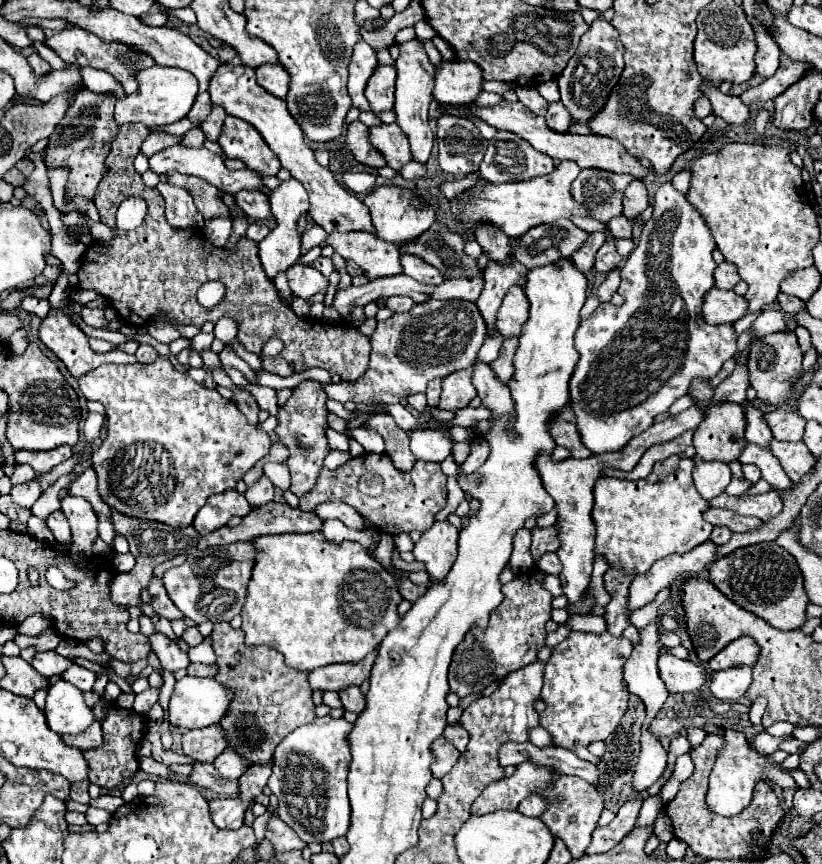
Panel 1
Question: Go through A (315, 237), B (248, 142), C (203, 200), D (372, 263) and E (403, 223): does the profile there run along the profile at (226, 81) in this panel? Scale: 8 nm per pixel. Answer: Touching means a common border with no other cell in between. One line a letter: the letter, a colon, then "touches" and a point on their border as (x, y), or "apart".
A: touches (322, 228)
B: touches (260, 135)
C: apart
D: touches (351, 231)
E: touches (369, 216)

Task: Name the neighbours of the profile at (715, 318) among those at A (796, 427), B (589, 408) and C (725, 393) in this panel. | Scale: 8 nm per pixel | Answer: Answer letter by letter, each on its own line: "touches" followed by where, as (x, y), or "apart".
A: apart
B: touches (702, 314)
C: apart

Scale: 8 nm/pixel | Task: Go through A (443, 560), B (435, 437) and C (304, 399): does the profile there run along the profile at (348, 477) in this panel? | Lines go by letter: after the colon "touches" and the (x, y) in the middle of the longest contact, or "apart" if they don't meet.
A: touches (428, 529)
B: touches (428, 461)
C: touches (314, 483)

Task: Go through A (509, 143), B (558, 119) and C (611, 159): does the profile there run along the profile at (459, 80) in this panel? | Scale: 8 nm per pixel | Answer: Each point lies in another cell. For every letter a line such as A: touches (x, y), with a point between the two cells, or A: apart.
A: apart
B: apart
C: touches (468, 103)

